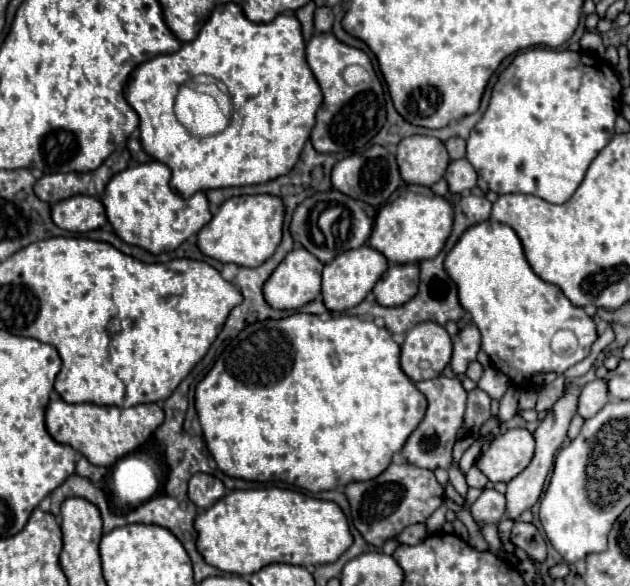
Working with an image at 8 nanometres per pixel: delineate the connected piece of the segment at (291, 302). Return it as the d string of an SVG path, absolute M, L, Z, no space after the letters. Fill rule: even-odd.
M294 248L292 252L288 252L288 256L276 266L272 276L264 282L264 298L268 300L268 306L276 310L296 310L312 302L320 294L322 268L324 264L304 248Z

